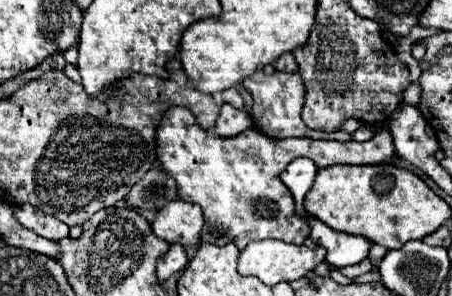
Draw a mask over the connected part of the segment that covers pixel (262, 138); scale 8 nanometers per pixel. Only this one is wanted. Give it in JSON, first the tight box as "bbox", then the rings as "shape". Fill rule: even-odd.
{"bbox":[156,106,394,250],"shape":[[[172,106],[156,130],[156,158],[162,172],[176,180],[176,192],[182,200],[194,200],[204,212],[204,228],[200,242],[236,244],[240,250],[252,240],[278,238],[302,244],[310,228],[294,212],[294,198],[282,184],[280,172],[300,156],[308,156],[318,168],[334,164],[382,164],[394,156],[394,144],[388,130],[374,134],[366,142],[334,142],[312,138],[274,140],[258,128],[248,128],[234,138],[216,136],[214,128],[204,130],[188,108]],[[266,200],[266,202],[262,202]]]}

